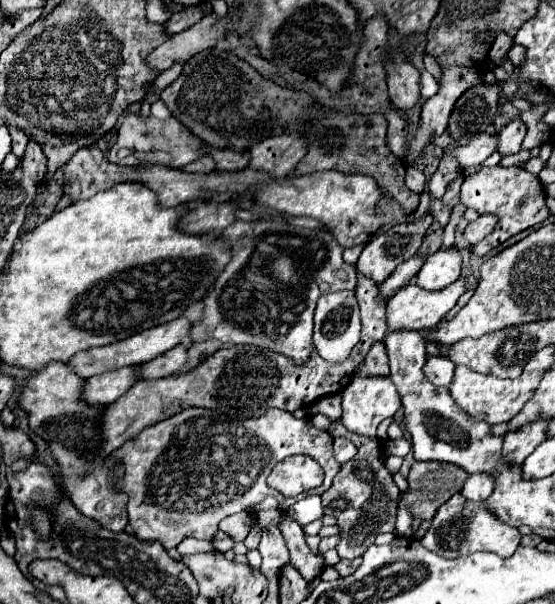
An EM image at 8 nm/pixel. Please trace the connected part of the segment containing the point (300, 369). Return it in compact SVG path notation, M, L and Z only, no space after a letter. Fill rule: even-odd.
M357 271L355 297L359 301L363 329L361 329L359 343L353 347L351 355L345 361L341 363L325 361L317 351L313 351L305 363L295 363L291 357L269 351L265 347L231 345L231 347L219 349L217 353L205 357L195 369L187 373L169 375L163 379L149 379L149 381L141 379L123 397L107 405L105 419L103 419L103 427L105 427L103 451L111 453L119 449L125 441L135 439L145 427L165 421L167 417L187 407L213 409L233 419L251 419L251 417L263 415L271 407L293 413L295 409L309 407L319 397L341 393L343 387L347 387L347 383L351 381L355 367L365 359L371 345L375 341L381 341L387 331L385 305L381 303L381 299L377 299L377 285L369 277L361 275L359 271Z

